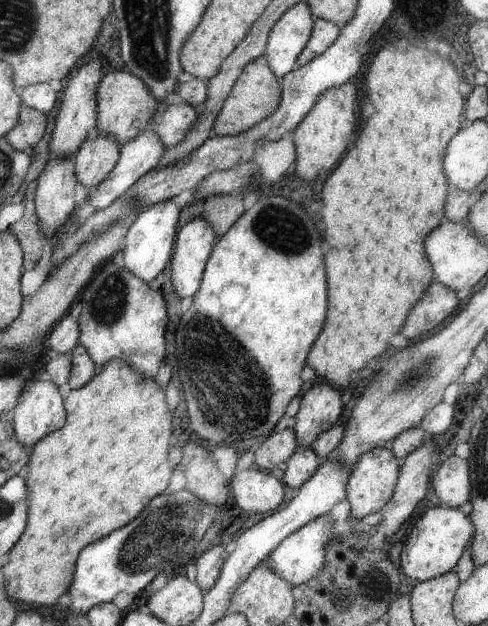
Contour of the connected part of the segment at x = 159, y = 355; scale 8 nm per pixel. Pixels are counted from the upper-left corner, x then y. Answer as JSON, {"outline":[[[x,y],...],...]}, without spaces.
{"outline":[[[108,263],[89,279],[80,300],[83,306],[78,317],[79,343],[70,352],[69,384],[72,390],[85,386],[96,375],[95,363],[104,365],[115,359],[123,359],[149,378],[158,373],[160,363],[166,357],[164,333],[168,327],[168,305],[160,291],[150,289],[147,281],[124,266]]]}

